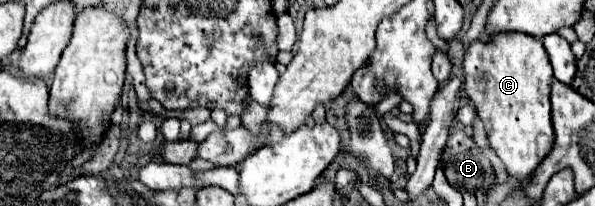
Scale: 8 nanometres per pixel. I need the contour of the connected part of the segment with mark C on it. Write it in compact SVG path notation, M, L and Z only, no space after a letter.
M513 33L513 37L497 37L489 43L473 41L463 59L463 77L463 91L477 105L491 149L503 161L507 173L519 185L527 185L555 143L549 101L553 69L541 39Z

